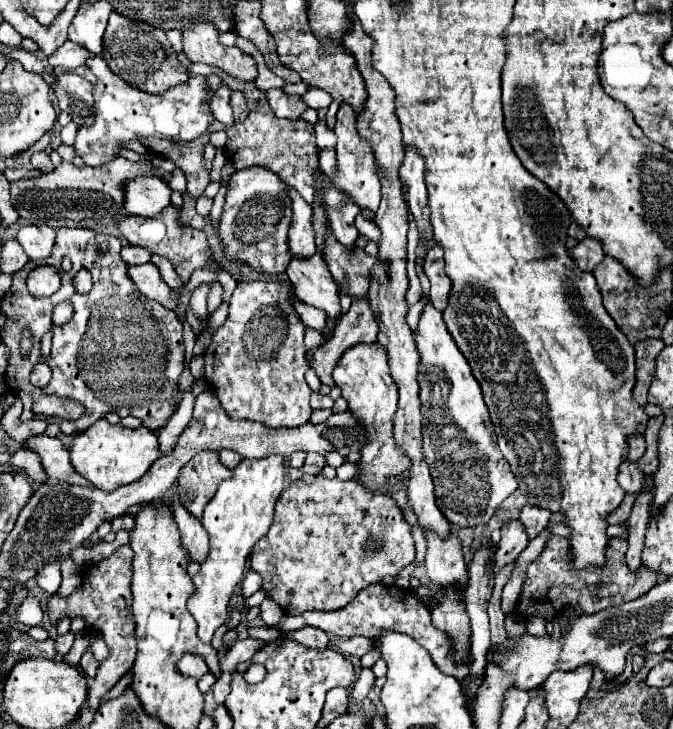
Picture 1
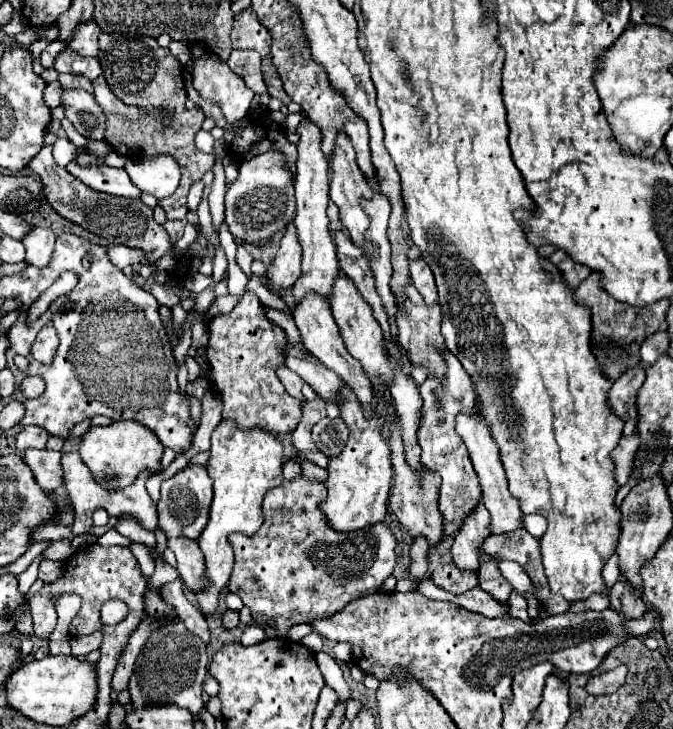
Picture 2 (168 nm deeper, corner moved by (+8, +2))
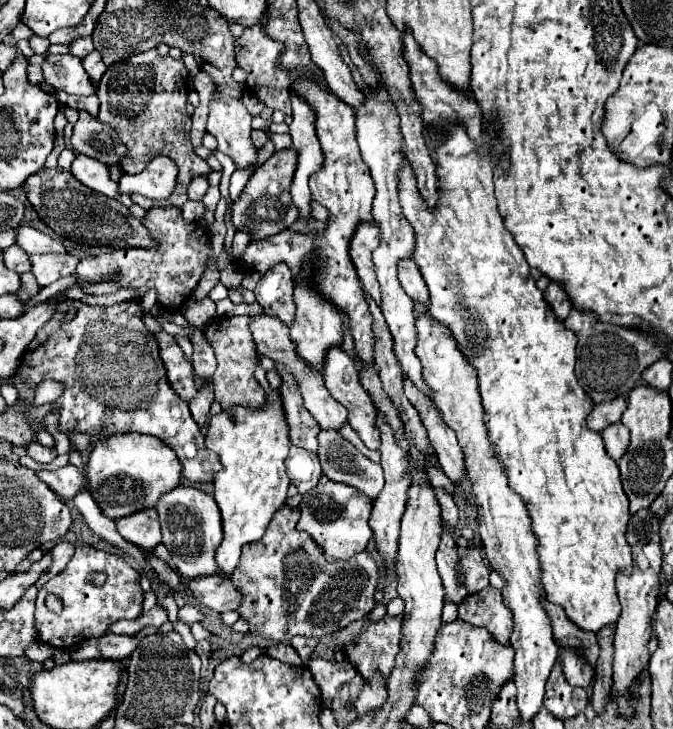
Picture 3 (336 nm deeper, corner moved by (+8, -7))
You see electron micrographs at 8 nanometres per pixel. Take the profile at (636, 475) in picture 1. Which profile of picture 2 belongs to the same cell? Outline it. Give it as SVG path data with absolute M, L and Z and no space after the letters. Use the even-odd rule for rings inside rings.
M639 435L633 437L623 437L619 445L611 451L611 459L615 463L615 481L617 485L625 485L627 477L631 475L631 465L635 457L635 449L639 447Z

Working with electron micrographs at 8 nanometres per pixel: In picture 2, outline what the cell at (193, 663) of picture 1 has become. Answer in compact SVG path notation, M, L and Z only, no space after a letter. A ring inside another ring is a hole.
M173 621L155 629L143 647L143 653L137 659L135 671L129 681L129 695L133 707L139 709L151 703L175 703L179 707L189 709L191 713L199 713L205 707L201 699L201 685L207 675L207 663L209 659L205 643L193 633L189 633L181 621Z

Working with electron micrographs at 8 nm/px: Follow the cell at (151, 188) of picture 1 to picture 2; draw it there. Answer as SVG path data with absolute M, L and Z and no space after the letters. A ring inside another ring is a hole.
M71 161L67 165L67 171L99 193L107 193L107 195L115 195L115 197L127 197L127 199L139 199L141 197L141 189L133 185L133 181L127 177L125 169L113 169L107 165L79 167L75 161Z

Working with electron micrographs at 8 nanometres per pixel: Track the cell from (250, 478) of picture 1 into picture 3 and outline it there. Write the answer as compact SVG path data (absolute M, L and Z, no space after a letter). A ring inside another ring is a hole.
M277 392L267 394L267 404L259 410L245 406L233 406L211 418L207 432L207 448L213 450L223 470L215 474L215 500L223 518L225 538L217 548L217 564L223 574L233 574L239 564L241 546L259 540L265 534L275 510L279 510L287 498L289 478L285 472L285 458L289 454L289 426L283 414L283 406Z

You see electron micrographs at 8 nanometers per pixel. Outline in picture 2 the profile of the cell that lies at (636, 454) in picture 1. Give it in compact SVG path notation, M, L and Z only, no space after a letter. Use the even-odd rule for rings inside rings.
M635 365L635 369L627 369L627 373L623 373L623 377L619 377L619 381L615 381L609 391L609 405L615 411L615 415L619 415L625 421L623 433L627 437L637 435L635 425L639 417L637 417L635 401L643 381L645 381L645 369L641 365Z

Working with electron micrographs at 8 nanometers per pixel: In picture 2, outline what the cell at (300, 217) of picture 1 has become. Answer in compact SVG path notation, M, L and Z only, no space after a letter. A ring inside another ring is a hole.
M289 223L281 239L279 253L267 271L271 289L281 291L285 287L291 287L297 281L301 273L301 251L303 249L299 249L299 239L295 237L295 225Z

